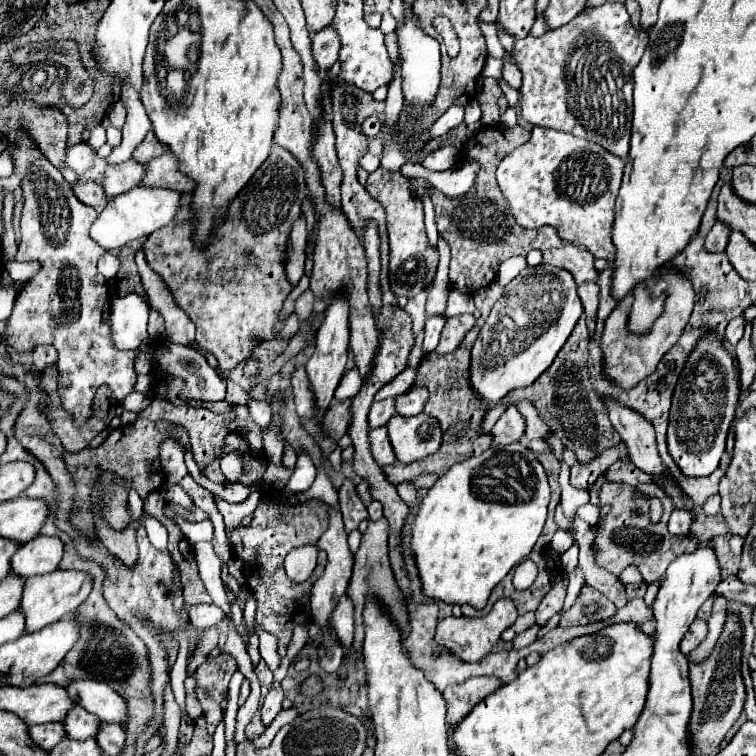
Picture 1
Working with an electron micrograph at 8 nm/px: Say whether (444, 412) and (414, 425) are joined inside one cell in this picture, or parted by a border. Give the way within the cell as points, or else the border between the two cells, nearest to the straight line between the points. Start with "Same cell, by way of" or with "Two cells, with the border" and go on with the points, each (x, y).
Two cells, with the border (397, 462), (405, 464), (418, 462), (434, 454), (439, 449), (442, 442), (442, 430), (439, 421), (437, 418), (423, 413)

